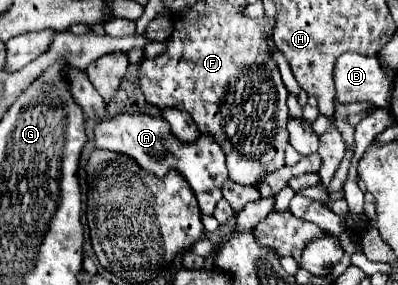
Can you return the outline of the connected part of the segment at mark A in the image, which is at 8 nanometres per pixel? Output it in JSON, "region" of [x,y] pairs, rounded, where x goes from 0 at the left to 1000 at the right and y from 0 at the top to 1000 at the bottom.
{"region":[[[309,396],[284,418],[254,425],[239,446],[239,516],[289,530],[289,537],[314,537],[334,551],[359,593],[384,600],[399,621],[410,621],[425,593],[445,593],[475,635],[510,754],[535,747],[545,705],[560,691],[555,656],[575,628],[565,586],[565,544],[525,474],[500,474],[500,488],[485,502],[455,502],[430,474],[420,425],[410,411]]]}

